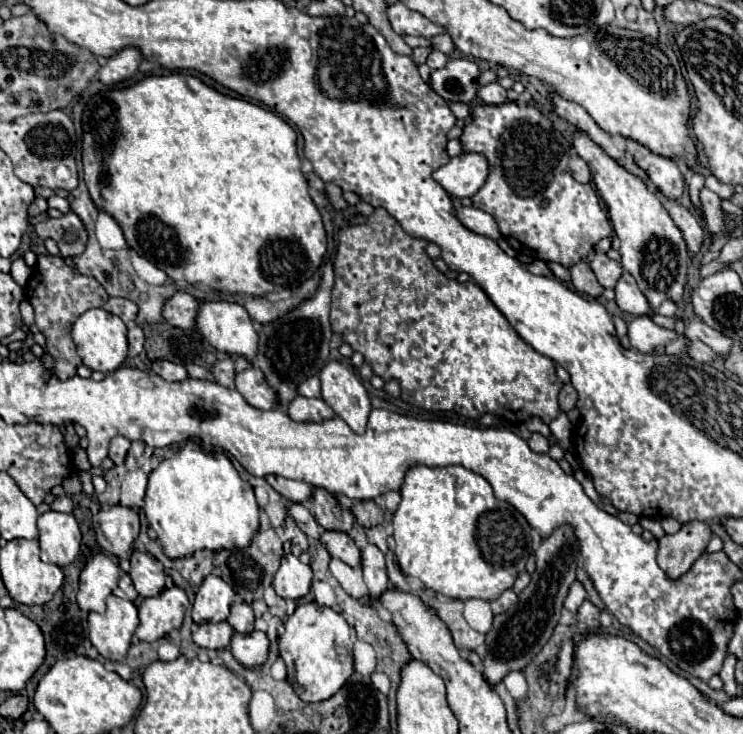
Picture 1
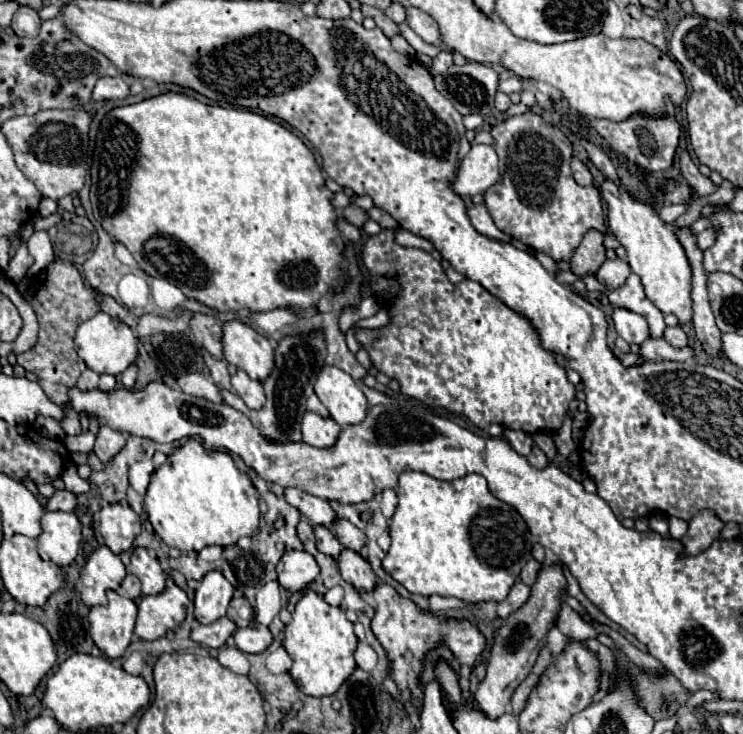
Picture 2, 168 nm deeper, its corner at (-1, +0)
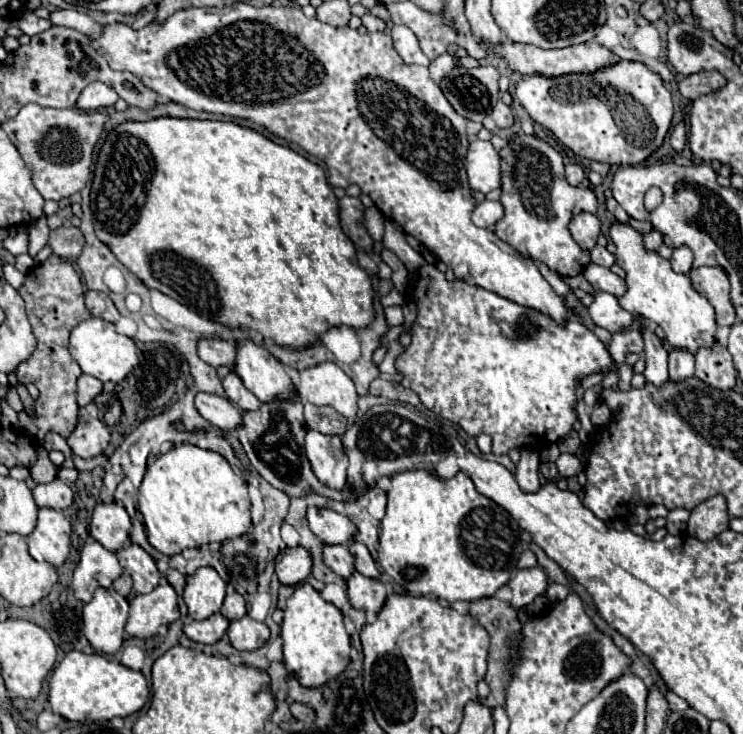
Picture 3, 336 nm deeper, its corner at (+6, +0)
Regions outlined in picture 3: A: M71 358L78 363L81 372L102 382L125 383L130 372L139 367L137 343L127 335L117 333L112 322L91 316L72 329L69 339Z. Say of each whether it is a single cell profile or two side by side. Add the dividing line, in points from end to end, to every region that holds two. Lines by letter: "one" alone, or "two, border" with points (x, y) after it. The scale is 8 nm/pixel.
A: one

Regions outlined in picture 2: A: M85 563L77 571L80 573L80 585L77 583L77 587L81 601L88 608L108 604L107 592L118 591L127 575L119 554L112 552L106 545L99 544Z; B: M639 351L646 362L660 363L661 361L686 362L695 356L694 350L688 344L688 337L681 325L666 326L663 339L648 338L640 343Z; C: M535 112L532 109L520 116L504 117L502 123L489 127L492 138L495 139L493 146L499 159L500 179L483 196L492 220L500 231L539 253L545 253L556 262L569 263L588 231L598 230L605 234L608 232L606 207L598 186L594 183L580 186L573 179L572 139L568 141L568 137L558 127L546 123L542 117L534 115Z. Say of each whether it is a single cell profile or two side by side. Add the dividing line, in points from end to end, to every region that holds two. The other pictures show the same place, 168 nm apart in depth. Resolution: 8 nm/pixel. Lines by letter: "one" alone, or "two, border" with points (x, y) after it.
A: one
B: two, border (663, 339), (676, 348), (688, 346)
C: one

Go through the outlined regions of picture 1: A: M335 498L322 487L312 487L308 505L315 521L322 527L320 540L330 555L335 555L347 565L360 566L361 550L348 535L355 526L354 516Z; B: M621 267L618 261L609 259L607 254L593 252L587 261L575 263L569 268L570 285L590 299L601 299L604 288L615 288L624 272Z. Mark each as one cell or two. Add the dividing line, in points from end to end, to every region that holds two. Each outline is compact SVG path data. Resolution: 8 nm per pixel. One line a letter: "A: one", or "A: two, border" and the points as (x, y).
A: two, border (322, 530), (343, 530), (348, 533)
B: two, border (587, 261), (594, 277), (603, 288)

